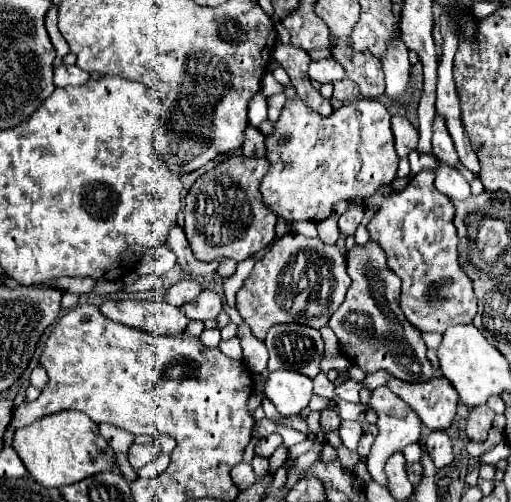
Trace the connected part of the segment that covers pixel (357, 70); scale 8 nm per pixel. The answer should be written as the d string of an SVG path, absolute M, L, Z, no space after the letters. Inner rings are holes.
M333 49L331 53L343 65L347 77L359 85L363 97L375 99L385 93L381 61L371 57L371 53L347 53L347 49Z

